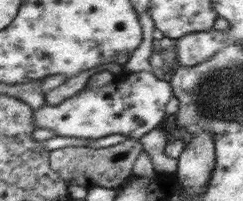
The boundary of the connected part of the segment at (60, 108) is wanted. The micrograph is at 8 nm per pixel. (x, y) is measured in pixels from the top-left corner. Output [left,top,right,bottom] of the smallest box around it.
[33,62,174,140]

